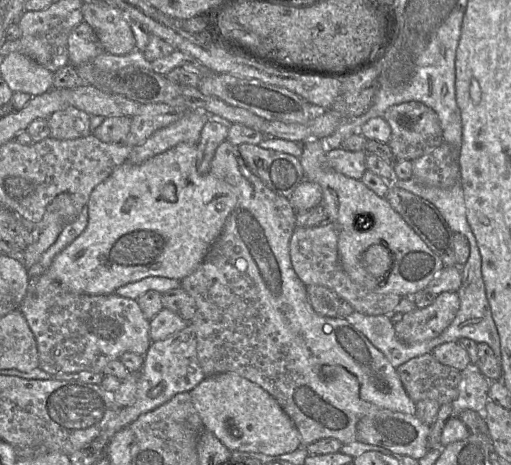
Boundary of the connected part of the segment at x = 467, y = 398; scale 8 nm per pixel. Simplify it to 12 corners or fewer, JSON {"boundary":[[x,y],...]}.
{"boundary":[[471,363],[461,374],[453,417],[483,414],[491,382]]}

